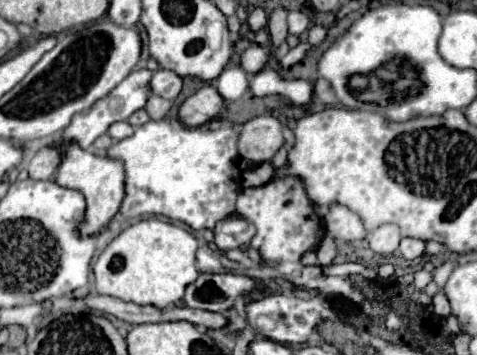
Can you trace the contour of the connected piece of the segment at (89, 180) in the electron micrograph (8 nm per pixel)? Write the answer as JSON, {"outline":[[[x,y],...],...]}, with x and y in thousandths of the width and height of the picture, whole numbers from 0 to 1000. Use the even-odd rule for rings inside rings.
{"outline":[[[126,397],[122,408],[130,425],[130,459],[117,487],[117,515],[130,527],[143,527],[143,532],[172,538],[180,555],[180,572],[184,572],[180,617],[168,634],[168,651],[176,662],[218,651],[226,623],[243,606],[243,594],[256,572],[256,555],[260,555],[260,465],[256,465],[256,454],[239,454],[239,448],[226,448],[222,437],[176,425],[159,403]]]}

